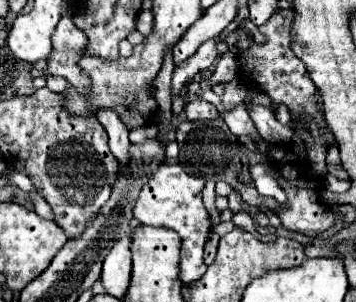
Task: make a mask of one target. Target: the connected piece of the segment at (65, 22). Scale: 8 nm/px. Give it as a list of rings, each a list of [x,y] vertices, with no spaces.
[[[61,17],[51,35],[51,43],[53,51],[47,57],[45,73],[65,77],[83,97],[87,97],[87,91],[91,91],[91,79],[79,69],[81,53],[87,47],[87,37],[75,27],[71,17]]]

